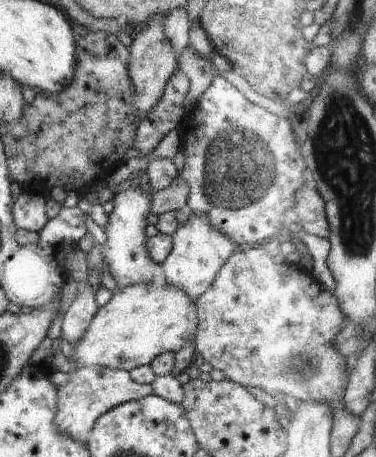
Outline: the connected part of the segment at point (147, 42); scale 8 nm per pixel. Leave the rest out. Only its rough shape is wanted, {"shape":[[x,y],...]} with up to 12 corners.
{"shape":[[151,17],[130,44],[128,73],[140,118],[153,109],[178,56]]}

